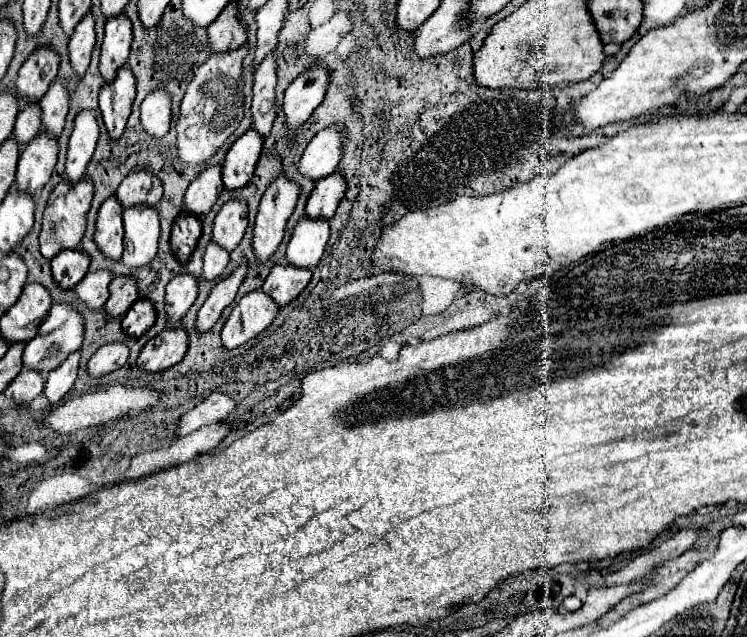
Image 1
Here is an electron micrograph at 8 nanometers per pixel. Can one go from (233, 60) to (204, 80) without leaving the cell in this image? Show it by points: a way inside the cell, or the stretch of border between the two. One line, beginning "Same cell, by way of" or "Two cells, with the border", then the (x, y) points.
Same cell, by way of (213, 61), (214, 75)

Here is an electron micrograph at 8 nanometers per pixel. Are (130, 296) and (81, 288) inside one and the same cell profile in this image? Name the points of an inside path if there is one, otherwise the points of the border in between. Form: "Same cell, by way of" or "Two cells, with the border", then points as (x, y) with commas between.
Two cells, with the border (104, 308), (110, 296), (109, 284), (111, 283), (111, 280), (114, 277)

